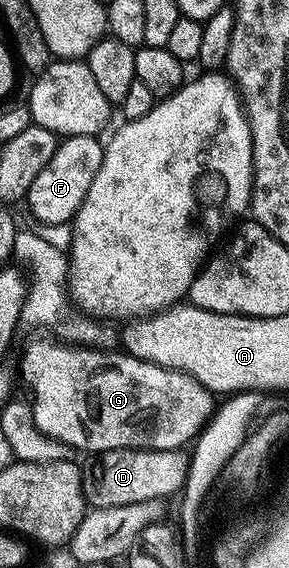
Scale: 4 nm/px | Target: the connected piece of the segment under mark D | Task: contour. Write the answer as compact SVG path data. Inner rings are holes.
M113 449L82 469L82 494L90 509L124 507L137 501L157 502L158 497L181 494L191 458L182 449Z

